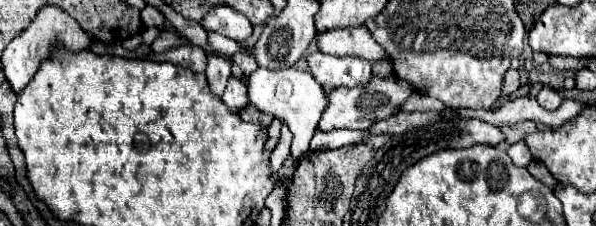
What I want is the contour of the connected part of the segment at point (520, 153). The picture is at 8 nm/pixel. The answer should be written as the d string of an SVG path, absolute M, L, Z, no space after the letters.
M525 142L511 144L511 146L507 148L507 152L511 154L511 160L513 160L513 162L517 162L517 166L529 166L529 162L533 160L531 150L529 150L529 146L527 146Z

